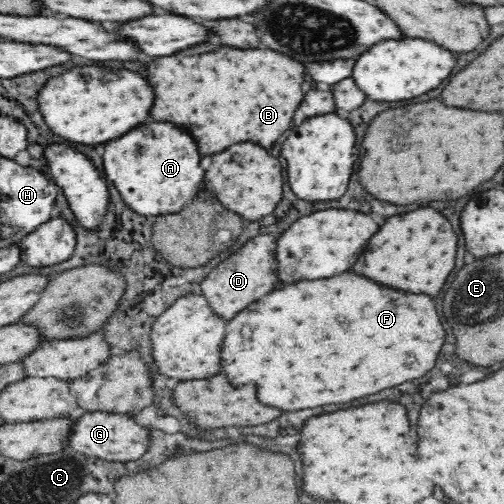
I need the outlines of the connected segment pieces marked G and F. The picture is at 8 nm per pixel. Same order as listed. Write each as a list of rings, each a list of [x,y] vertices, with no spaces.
[[[94,412],[84,414],[80,418],[72,418],[68,427],[68,446],[76,448],[76,452],[84,452],[84,456],[108,460],[108,462],[130,462],[136,460],[146,452],[146,432],[144,428],[136,426],[130,418],[124,414],[106,414],[106,412]]]
[[[340,274],[340,276],[328,278],[328,280],[310,280],[310,282],[282,286],[282,288],[274,290],[272,294],[260,298],[258,302],[252,302],[246,310],[238,312],[226,324],[226,336],[224,336],[222,346],[220,346],[220,364],[222,364],[224,376],[228,378],[228,382],[234,388],[240,388],[244,384],[254,384],[256,392],[258,392],[258,400],[264,406],[274,406],[280,410],[304,410],[304,408],[316,408],[316,406],[324,406],[328,402],[338,402],[338,400],[350,402],[350,400],[364,398],[364,396],[376,394],[380,390],[398,386],[400,382],[420,378],[422,374],[426,374],[434,366],[434,360],[440,354],[442,342],[444,342],[444,330],[440,326],[440,320],[438,320],[438,314],[436,314],[436,308],[434,308],[430,296],[404,294],[404,292],[384,288],[380,284],[372,284],[366,278],[356,276],[356,274]]]

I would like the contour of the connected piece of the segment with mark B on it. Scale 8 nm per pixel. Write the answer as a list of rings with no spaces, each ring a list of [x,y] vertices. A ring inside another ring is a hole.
[[[200,44],[198,48],[188,48],[172,56],[154,58],[144,72],[154,88],[154,106],[150,108],[150,118],[154,122],[172,122],[188,130],[196,140],[198,152],[202,156],[222,152],[224,148],[238,142],[254,142],[270,148],[276,138],[290,128],[290,118],[304,96],[300,90],[304,82],[302,64],[274,50],[238,50],[230,46],[212,46],[210,52],[204,52],[204,44]]]

